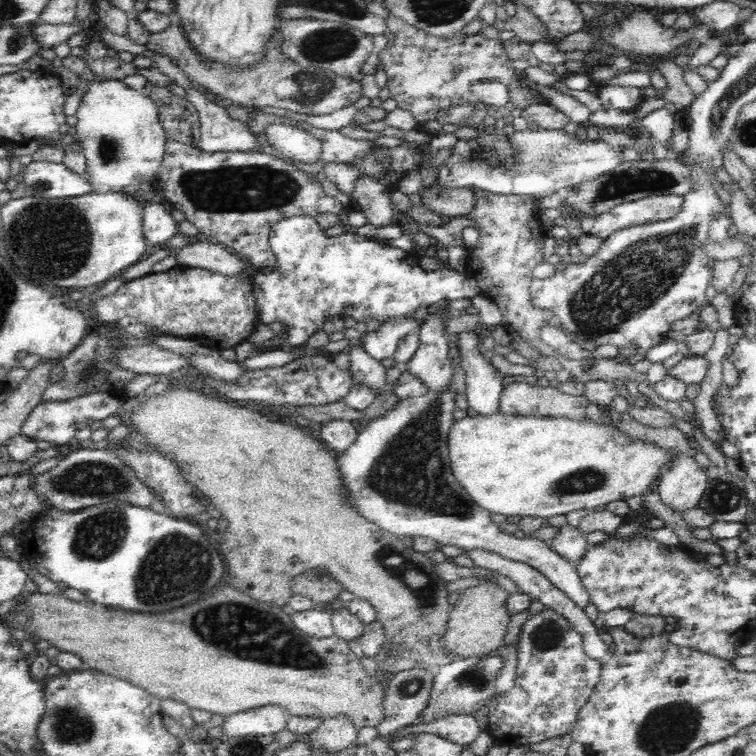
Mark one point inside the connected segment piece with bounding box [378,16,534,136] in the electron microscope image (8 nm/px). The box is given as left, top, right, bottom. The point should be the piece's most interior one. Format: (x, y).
(427, 74)

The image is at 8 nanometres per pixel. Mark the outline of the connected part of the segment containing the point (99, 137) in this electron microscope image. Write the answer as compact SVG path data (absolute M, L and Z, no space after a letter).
M106 78L106 80L92 80L88 86L82 86L82 92L78 94L76 102L76 116L78 124L74 126L74 134L78 134L80 146L84 148L86 156L86 174L84 178L88 180L92 192L98 194L108 194L108 192L128 192L136 190L136 186L144 182L152 182L156 172L160 170L166 154L166 130L164 124L160 122L160 110L152 98L148 98L140 90L128 88L122 80L118 78Z

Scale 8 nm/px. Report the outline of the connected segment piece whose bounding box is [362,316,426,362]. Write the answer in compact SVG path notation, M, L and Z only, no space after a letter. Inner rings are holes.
M414 316L384 320L384 324L380 324L380 328L376 332L364 334L364 338L362 338L364 350L380 362L384 358L392 358L396 354L398 344L404 340L404 336L410 336L412 332L418 334L424 324L426 324L426 320L422 322L422 318L416 320Z

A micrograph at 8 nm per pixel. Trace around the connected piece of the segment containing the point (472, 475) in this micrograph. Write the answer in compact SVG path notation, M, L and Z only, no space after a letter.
M478 414L478 416L466 416L466 418L458 420L452 426L452 432L448 434L448 450L450 450L450 462L452 462L452 472L454 472L456 480L468 490L468 494L472 496L472 500L478 506L482 506L484 510L488 510L492 514L502 514L506 518L510 518L510 516L520 516L520 518L536 516L536 518L544 518L544 520L550 520L554 516L568 514L574 510L586 510L586 508L596 510L596 506L606 506L614 500L628 500L632 496L642 496L682 456L674 448L662 448L662 446L656 446L654 442L644 442L644 440L630 440L628 434L616 430L614 426L594 424L586 418L584 420L570 420L564 416L508 416L508 414L490 414L490 416Z

